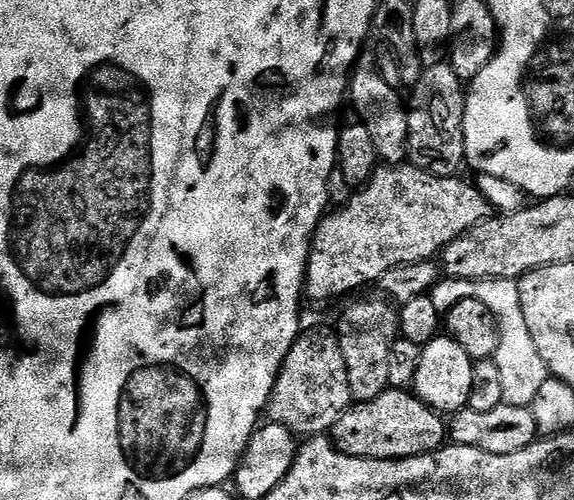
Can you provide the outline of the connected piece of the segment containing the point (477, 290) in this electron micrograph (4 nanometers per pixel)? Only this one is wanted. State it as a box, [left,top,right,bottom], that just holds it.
[430,279,549,407]

